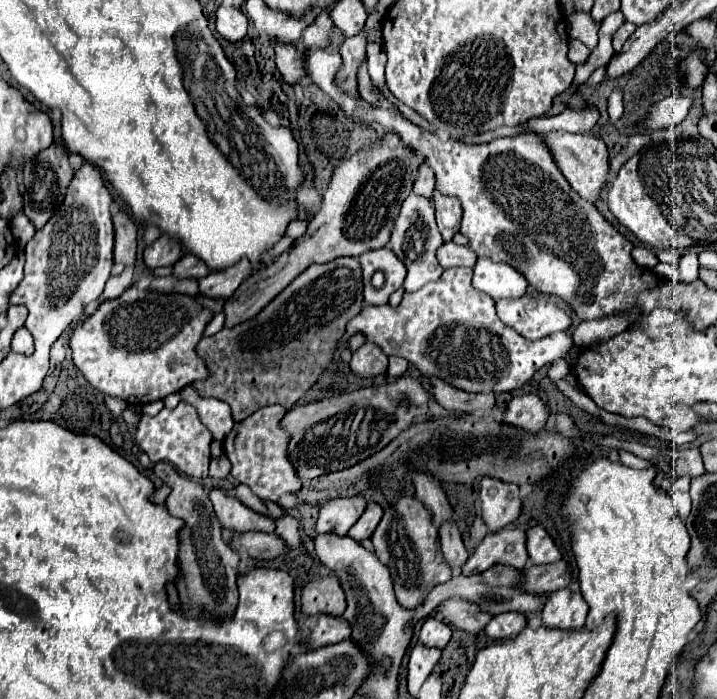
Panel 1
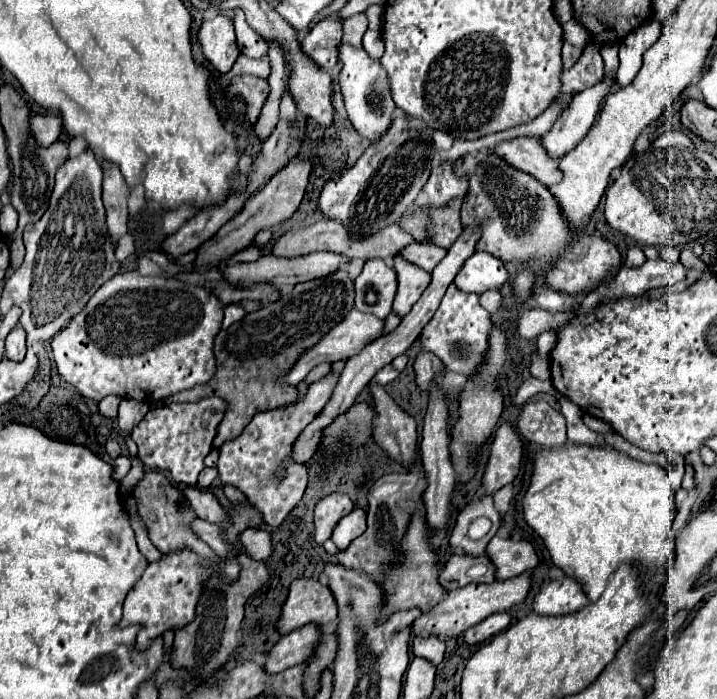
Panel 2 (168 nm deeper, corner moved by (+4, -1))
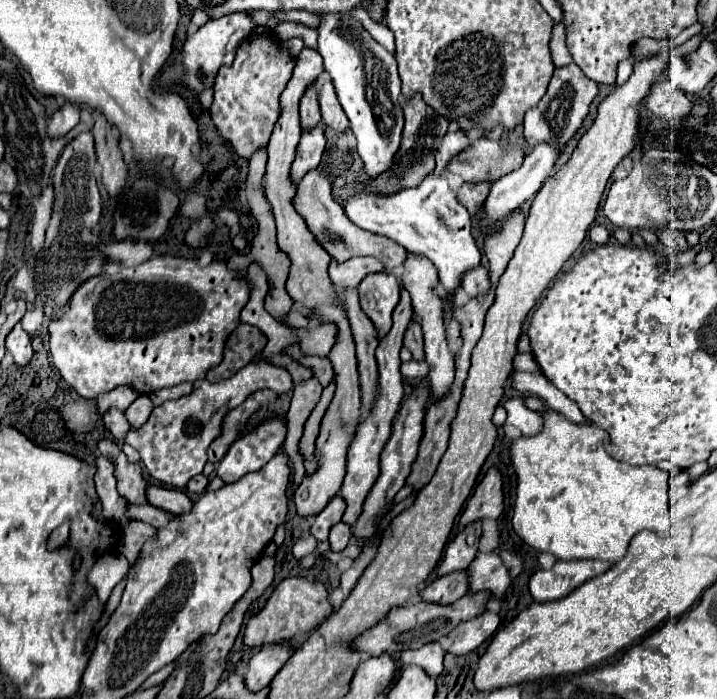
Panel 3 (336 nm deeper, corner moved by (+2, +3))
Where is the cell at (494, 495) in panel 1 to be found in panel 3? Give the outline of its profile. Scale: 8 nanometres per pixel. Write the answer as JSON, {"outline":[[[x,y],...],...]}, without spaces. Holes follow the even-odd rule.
{"outline":[[[461,529],[461,531],[449,541],[449,545],[447,545],[445,553],[443,553],[443,561],[441,561],[439,567],[437,567],[437,575],[445,575],[445,573],[451,573],[451,571],[466,569],[469,567],[469,563],[475,559],[479,543],[467,545],[465,535],[467,535],[467,529]]]}

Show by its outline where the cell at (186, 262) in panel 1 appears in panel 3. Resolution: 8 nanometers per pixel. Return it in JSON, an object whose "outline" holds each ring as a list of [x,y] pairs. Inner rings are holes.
{"outline":[[[315,127],[301,135],[301,141],[297,145],[297,155],[291,165],[291,181],[295,185],[319,165],[323,149],[325,149],[325,137],[321,127]]]}

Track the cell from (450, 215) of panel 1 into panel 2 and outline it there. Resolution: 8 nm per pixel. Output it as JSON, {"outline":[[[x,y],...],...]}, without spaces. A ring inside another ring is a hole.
{"outline":[[[455,161],[437,163],[431,169],[431,177],[429,177],[429,181],[423,189],[427,193],[427,199],[429,199],[431,207],[435,207],[435,209],[445,205],[453,197],[459,197],[459,195],[467,193],[467,179],[455,175],[453,163]]]}

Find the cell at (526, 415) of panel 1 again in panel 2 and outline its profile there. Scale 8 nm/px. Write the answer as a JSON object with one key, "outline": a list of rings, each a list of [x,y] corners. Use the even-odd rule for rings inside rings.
{"outline":[[[501,423],[495,433],[489,463],[481,481],[479,495],[493,495],[509,485],[519,473],[521,465],[521,439],[509,423]]]}

